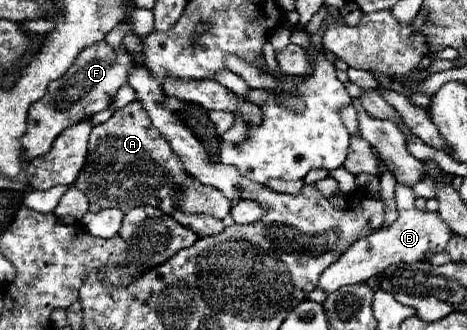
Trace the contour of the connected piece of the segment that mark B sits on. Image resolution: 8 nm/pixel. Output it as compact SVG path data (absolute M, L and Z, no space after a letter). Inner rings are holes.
M397 183L395 185L395 197L397 197L397 211L399 219L389 227L381 231L373 231L369 237L355 241L335 265L327 267L319 279L319 287L323 287L327 293L333 293L341 285L351 285L351 283L365 283L367 279L375 277L377 273L383 273L387 265L393 265L397 261L421 261L425 255L431 251L443 251L449 237L451 229L447 229L445 221L439 217L439 213L429 213L429 211L417 211L413 209L413 189L409 185Z

